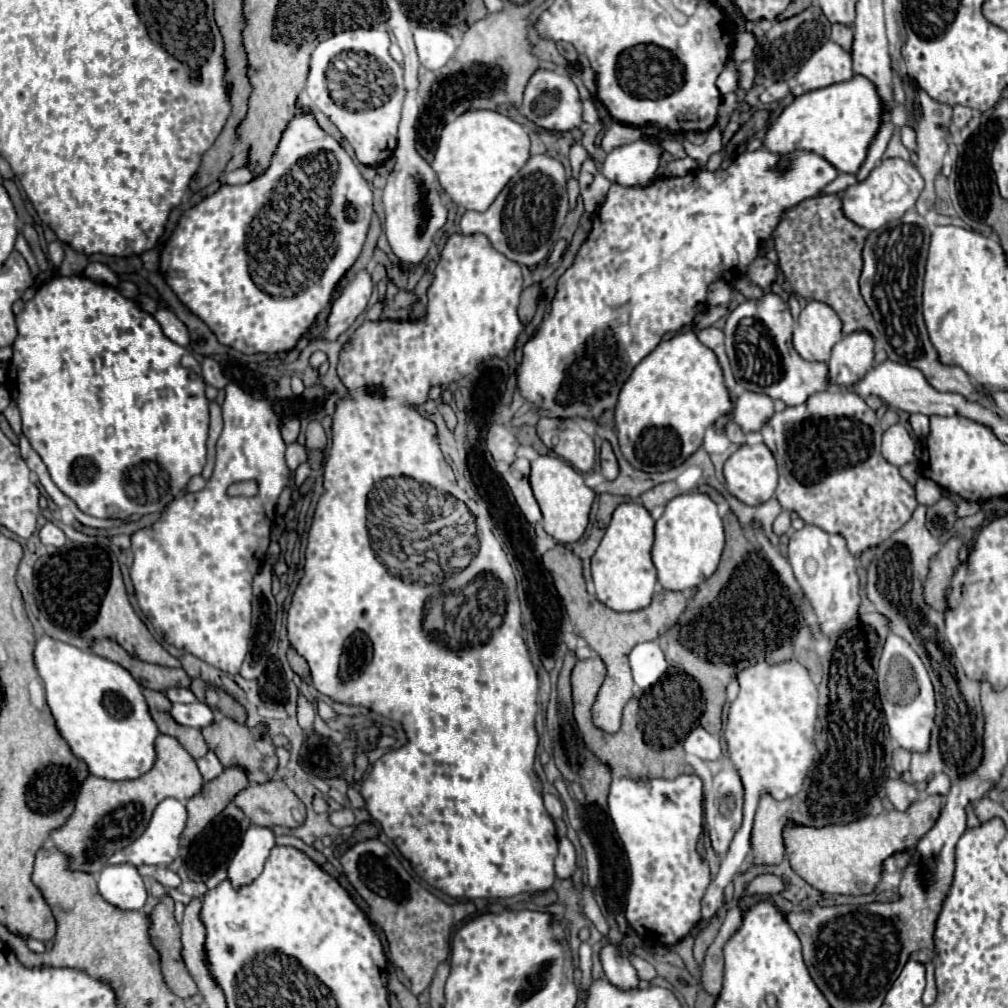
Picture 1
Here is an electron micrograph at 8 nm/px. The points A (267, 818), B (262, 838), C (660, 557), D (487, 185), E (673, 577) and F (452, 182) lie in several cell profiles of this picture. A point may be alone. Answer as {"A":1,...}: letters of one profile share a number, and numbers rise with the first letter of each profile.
{"A":1,"B":2,"C":3,"D":4,"E":3,"F":4}

